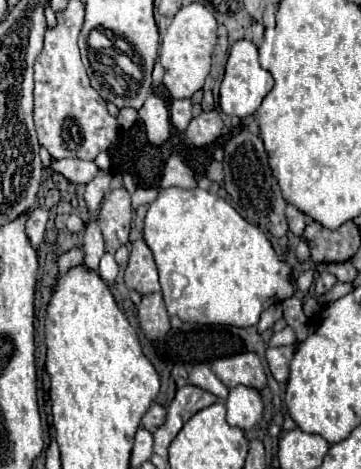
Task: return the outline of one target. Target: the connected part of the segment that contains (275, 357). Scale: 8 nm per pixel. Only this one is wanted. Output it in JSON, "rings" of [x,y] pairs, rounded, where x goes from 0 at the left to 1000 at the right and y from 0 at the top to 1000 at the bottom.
{"rings":[[[823,729],[806,733],[806,738],[778,738],[778,742],[745,742],[745,746],[740,746],[745,789],[751,789],[756,806],[762,806],[773,819],[795,814],[801,772],[806,772],[806,763],[812,763],[817,742],[823,742]]]}

